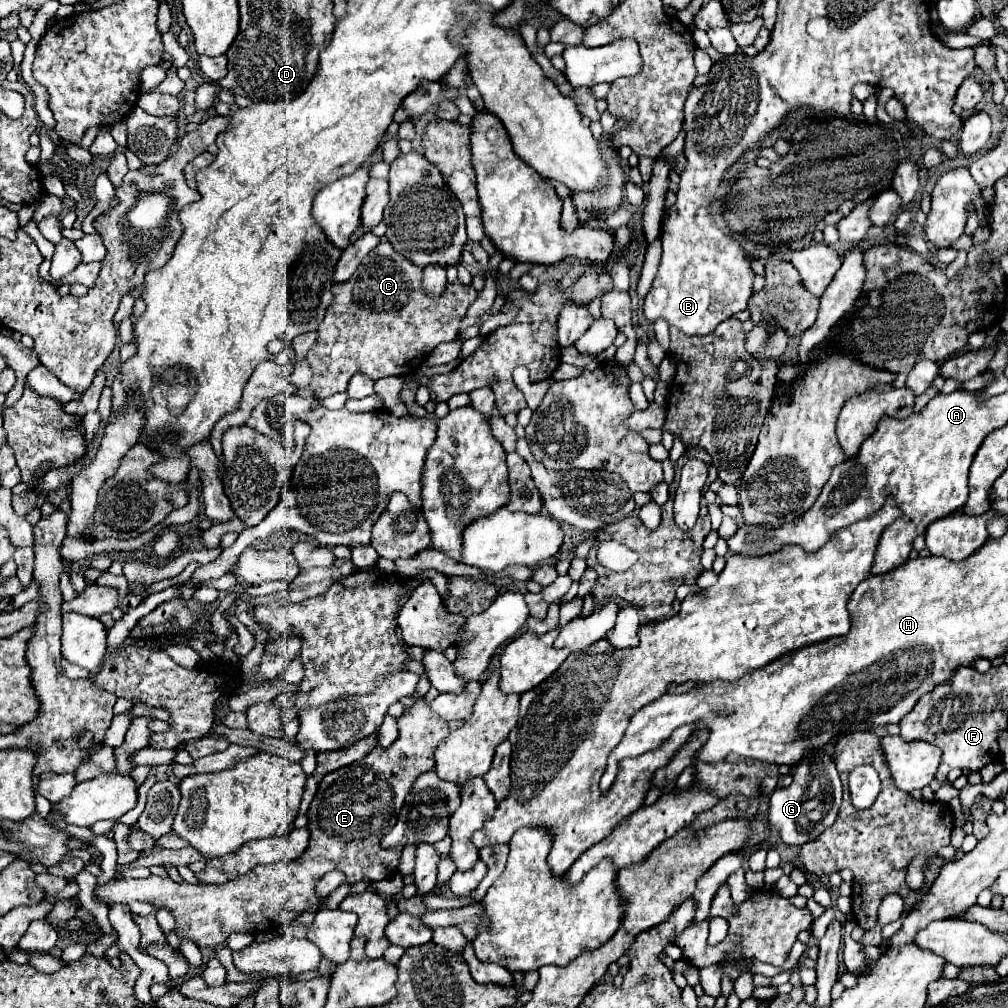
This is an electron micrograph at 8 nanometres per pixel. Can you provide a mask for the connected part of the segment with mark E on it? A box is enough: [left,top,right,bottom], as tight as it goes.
[94,699,450,947]

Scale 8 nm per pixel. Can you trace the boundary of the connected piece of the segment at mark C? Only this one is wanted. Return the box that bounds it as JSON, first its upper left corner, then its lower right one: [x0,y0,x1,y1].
[306,241,478,399]

